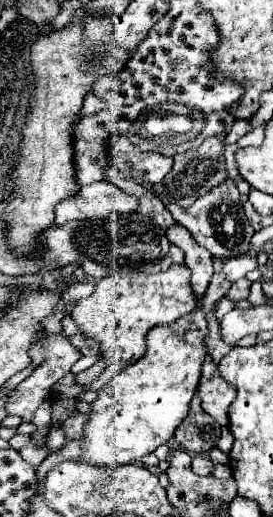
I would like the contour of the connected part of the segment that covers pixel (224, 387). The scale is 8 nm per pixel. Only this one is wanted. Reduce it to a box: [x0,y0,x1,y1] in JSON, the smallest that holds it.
[198,356,236,426]

